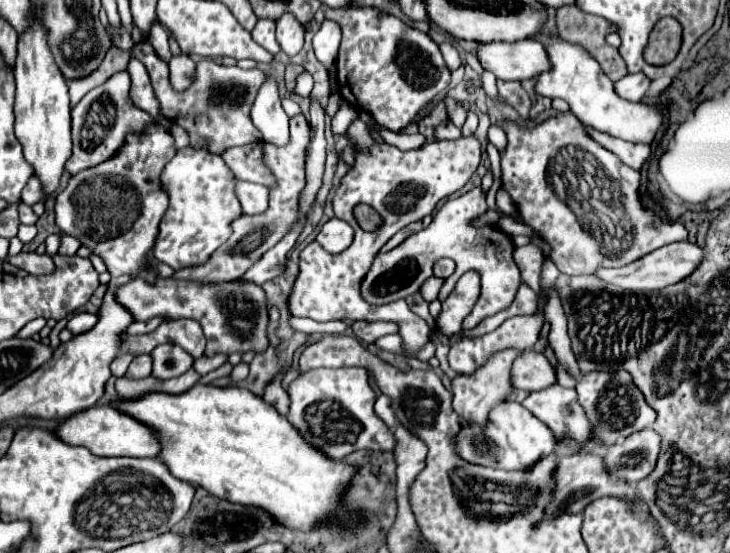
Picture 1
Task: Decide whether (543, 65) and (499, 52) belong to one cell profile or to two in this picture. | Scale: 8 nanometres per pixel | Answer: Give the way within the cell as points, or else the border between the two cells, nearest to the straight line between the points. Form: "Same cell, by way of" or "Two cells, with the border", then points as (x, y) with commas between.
Same cell, by way of (521, 60)

